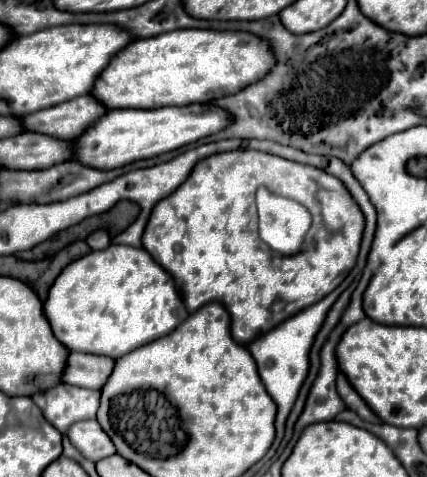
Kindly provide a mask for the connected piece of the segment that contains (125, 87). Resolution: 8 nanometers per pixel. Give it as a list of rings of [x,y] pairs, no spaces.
[[[179,29],[179,31],[169,31],[167,35],[157,35],[155,39],[137,39],[135,43],[129,43],[129,47],[125,47],[123,51],[119,51],[119,55],[115,55],[115,59],[111,61],[111,67],[105,67],[103,75],[99,75],[93,95],[99,97],[103,103],[107,103],[109,109],[157,109],[163,105],[189,105],[189,103],[209,103],[215,101],[223,95],[233,95],[235,91],[241,91],[245,87],[249,87],[253,81],[257,83],[263,75],[267,75],[267,71],[271,71],[271,67],[275,67],[275,55],[271,55],[271,47],[267,47],[267,39],[259,39],[257,35],[251,35],[247,31],[217,31],[217,29]]]

